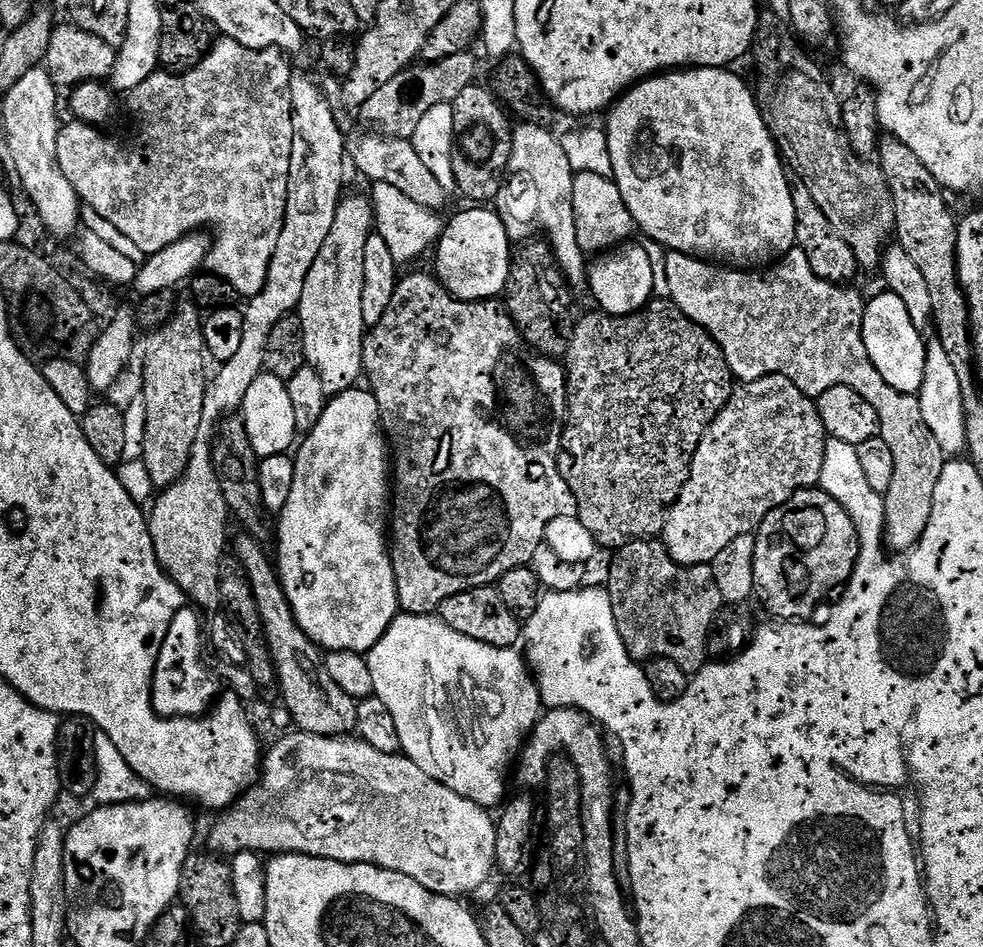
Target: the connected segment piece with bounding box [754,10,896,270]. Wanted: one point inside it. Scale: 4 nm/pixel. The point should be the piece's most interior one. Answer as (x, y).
(804, 116)

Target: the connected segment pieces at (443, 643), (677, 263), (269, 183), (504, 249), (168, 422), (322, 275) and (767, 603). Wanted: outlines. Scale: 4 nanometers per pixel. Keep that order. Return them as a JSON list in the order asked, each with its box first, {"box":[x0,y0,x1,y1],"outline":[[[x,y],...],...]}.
[{"box":[366,614,542,810],"outline":[[[400,614],[386,630],[384,637],[374,645],[366,656],[370,666],[370,678],[374,680],[374,695],[382,702],[386,702],[386,710],[390,710],[390,715],[394,718],[394,726],[398,728],[398,738],[403,755],[411,758],[418,766],[418,770],[430,774],[430,778],[434,778],[442,786],[454,790],[454,794],[474,802],[485,810],[492,810],[492,807],[500,799],[502,799],[501,801],[505,799],[504,783],[507,782],[508,776],[510,780],[510,769],[513,767],[518,753],[523,749],[532,729],[535,728],[537,720],[542,715],[540,688],[536,685],[525,657],[516,651],[515,647],[495,648],[494,646],[486,646],[482,642],[474,642],[474,638],[466,638],[462,634],[458,634],[458,630],[450,630],[450,626],[443,624],[435,615],[410,616]]]},{"box":[665,247,946,554],"outline":[[[800,247],[791,248],[785,256],[780,257],[779,260],[776,261],[775,264],[763,269],[763,270],[737,270],[731,266],[717,266],[715,263],[699,259],[694,256],[683,256],[680,252],[668,252],[665,258],[665,268],[666,268],[666,279],[669,283],[669,297],[671,303],[675,304],[680,311],[684,312],[689,316],[692,321],[694,321],[698,326],[702,326],[714,339],[716,340],[716,345],[720,347],[722,350],[722,354],[726,358],[726,362],[728,363],[728,368],[731,370],[733,377],[737,381],[744,382],[749,378],[753,380],[757,380],[758,378],[762,378],[763,376],[785,376],[786,378],[790,378],[790,382],[794,382],[794,386],[798,386],[807,396],[811,396],[813,398],[821,396],[823,392],[826,390],[830,390],[834,386],[850,386],[850,390],[854,390],[858,394],[862,394],[862,398],[866,398],[866,402],[870,402],[870,406],[874,406],[874,410],[878,414],[878,418],[880,419],[880,437],[886,442],[886,446],[890,446],[890,454],[894,454],[894,479],[890,481],[890,490],[888,492],[883,493],[884,497],[884,538],[887,544],[887,547],[891,549],[893,553],[903,554],[909,552],[915,544],[922,538],[922,534],[926,530],[926,522],[930,522],[930,510],[932,509],[932,499],[934,498],[934,486],[938,486],[938,478],[942,474],[942,470],[944,469],[946,463],[946,457],[944,451],[942,450],[942,446],[938,446],[938,441],[935,440],[934,434],[930,434],[930,426],[926,426],[926,421],[922,419],[922,406],[920,405],[920,397],[919,395],[912,395],[910,393],[899,393],[898,390],[894,390],[894,387],[888,386],[886,382],[883,381],[882,375],[875,369],[874,362],[871,361],[870,354],[867,353],[866,343],[863,342],[863,314],[865,307],[865,297],[860,297],[858,293],[855,292],[854,289],[848,288],[852,286],[845,286],[844,284],[832,284],[828,280],[824,280],[818,274],[814,274],[814,270],[810,266],[810,262],[806,262],[806,254],[800,249]]]},{"box":[56,38,294,298],"outline":[[[227,38],[213,43],[205,52],[203,58],[191,68],[177,74],[172,70],[157,70],[152,73],[142,86],[134,86],[132,92],[127,93],[128,116],[136,123],[136,133],[129,140],[115,140],[112,136],[103,136],[99,127],[79,122],[65,123],[58,134],[56,143],[56,161],[64,181],[76,191],[85,205],[106,218],[107,222],[116,226],[122,234],[130,238],[146,254],[166,250],[174,242],[178,242],[183,236],[197,230],[209,230],[212,228],[210,247],[206,259],[207,271],[220,276],[241,297],[251,298],[257,296],[266,282],[266,274],[270,266],[270,258],[274,258],[274,246],[278,246],[278,238],[282,234],[282,222],[286,218],[286,190],[290,178],[290,150],[294,146],[294,122],[292,121],[292,103],[290,102],[290,82],[294,75],[293,69],[288,69],[285,55],[278,48],[263,48],[262,50],[250,50],[238,42]]]},{"box":[434,206,512,301],"outline":[[[486,206],[472,208],[458,213],[443,227],[440,239],[434,248],[436,252],[437,280],[456,300],[480,301],[499,297],[509,278],[512,257],[512,241],[506,234],[505,224],[495,209]]]},{"box":[142,302,206,490],"outline":[[[180,302],[176,305],[176,310],[173,312],[169,320],[167,320],[161,328],[153,328],[147,333],[148,336],[144,340],[144,389],[142,395],[144,398],[144,405],[146,406],[146,434],[144,435],[144,455],[142,457],[146,470],[149,471],[150,482],[153,489],[163,490],[171,486],[176,479],[184,473],[190,458],[190,450],[192,444],[196,441],[196,435],[200,429],[202,422],[202,410],[204,409],[204,390],[206,387],[206,376],[204,380],[204,360],[206,361],[206,349],[204,346],[204,326],[202,323],[201,309],[197,308],[191,302]]]},{"box":[298,195,373,398],"outline":[[[345,195],[334,214],[334,224],[330,226],[330,234],[326,234],[326,242],[322,242],[322,250],[318,250],[318,258],[314,258],[314,266],[310,266],[310,274],[306,274],[306,282],[302,286],[298,319],[304,335],[304,358],[307,367],[314,369],[318,378],[322,380],[322,390],[330,398],[341,396],[346,390],[357,387],[364,376],[362,350],[366,325],[362,318],[362,282],[364,281],[362,254],[366,250],[366,238],[373,235],[373,232],[371,199],[367,195]]]},{"box":[754,486,860,622],"outline":[[[817,486],[814,488],[803,488],[801,492],[795,492],[792,497],[782,506],[778,506],[771,514],[761,522],[760,527],[754,533],[756,537],[756,545],[754,546],[754,586],[756,587],[754,596],[758,601],[764,603],[764,608],[775,619],[780,622],[800,622],[812,612],[812,608],[816,608],[832,591],[843,589],[847,585],[848,580],[852,576],[852,571],[856,568],[856,560],[860,557],[860,543],[858,542],[858,532],[852,521],[850,514],[846,514],[844,507],[834,498],[830,498],[830,494],[826,494],[823,488]]]}]

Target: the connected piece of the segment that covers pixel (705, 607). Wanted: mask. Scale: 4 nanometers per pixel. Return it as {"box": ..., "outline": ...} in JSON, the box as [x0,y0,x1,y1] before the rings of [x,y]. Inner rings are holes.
{"box":[606,538,725,673],"outline":[[[656,538],[630,540],[621,548],[624,549],[612,560],[606,591],[612,603],[616,629],[629,656],[637,662],[669,660],[677,664],[683,672],[699,673],[710,660],[708,635],[712,623],[725,607],[722,594],[718,590],[718,582],[714,582],[714,570],[711,564],[679,564]]]}

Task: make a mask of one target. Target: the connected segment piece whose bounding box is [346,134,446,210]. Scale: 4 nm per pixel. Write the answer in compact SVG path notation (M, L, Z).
M363 134L356 141L349 143L346 148L350 164L357 168L372 184L389 184L394 190L402 190L410 202L418 202L418 206L440 210L444 204L445 185L441 184L433 174L430 174L425 163L418 154L411 140L391 140L380 135Z

